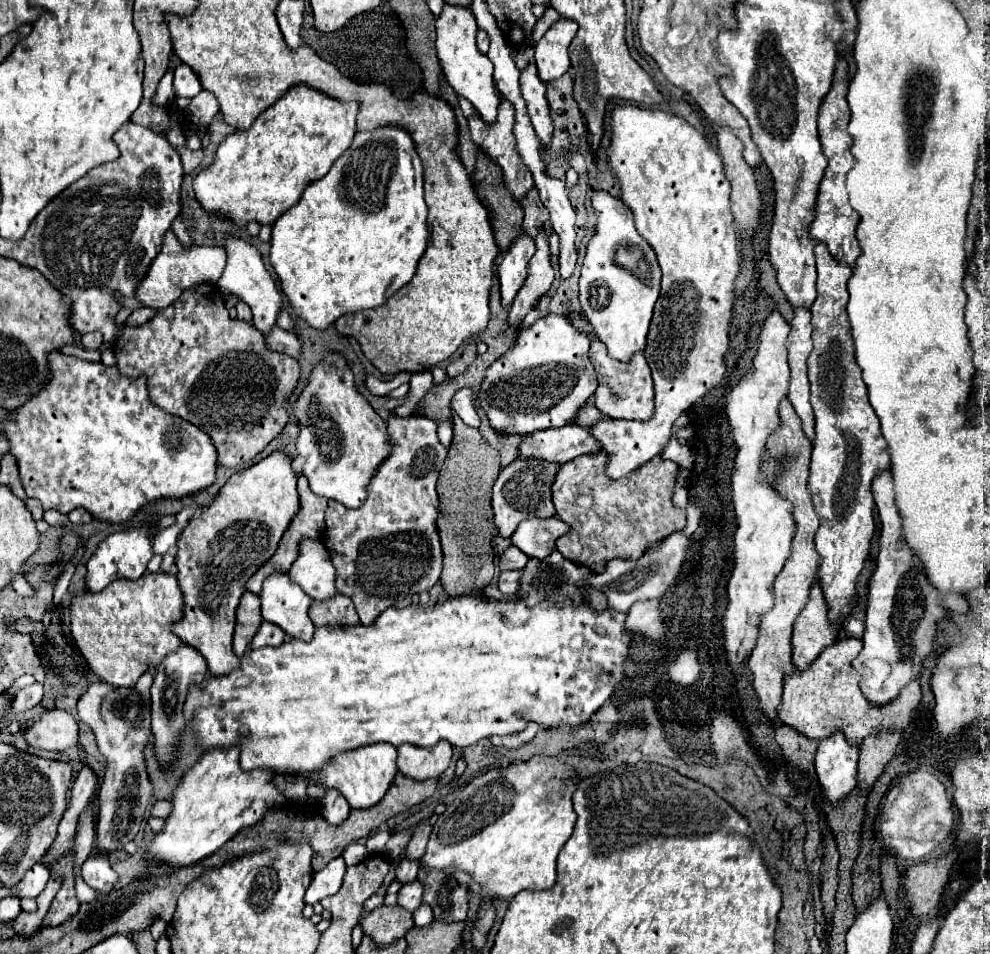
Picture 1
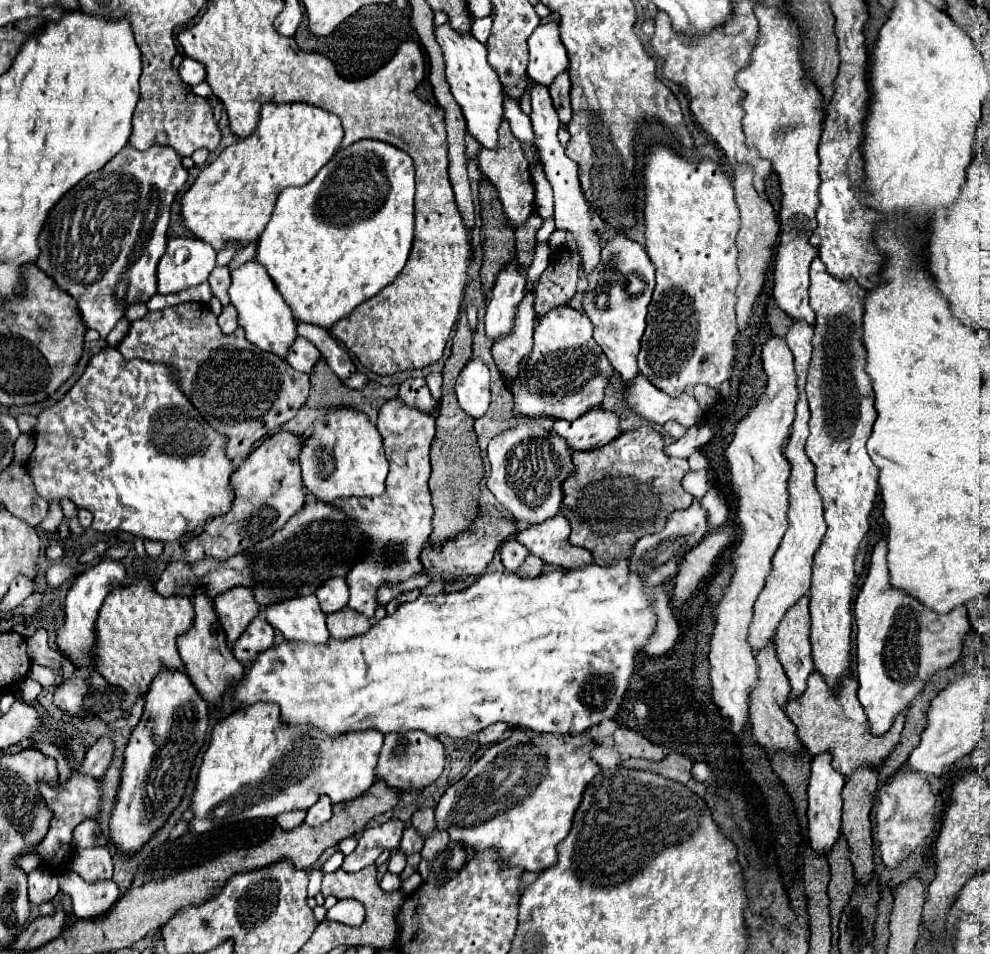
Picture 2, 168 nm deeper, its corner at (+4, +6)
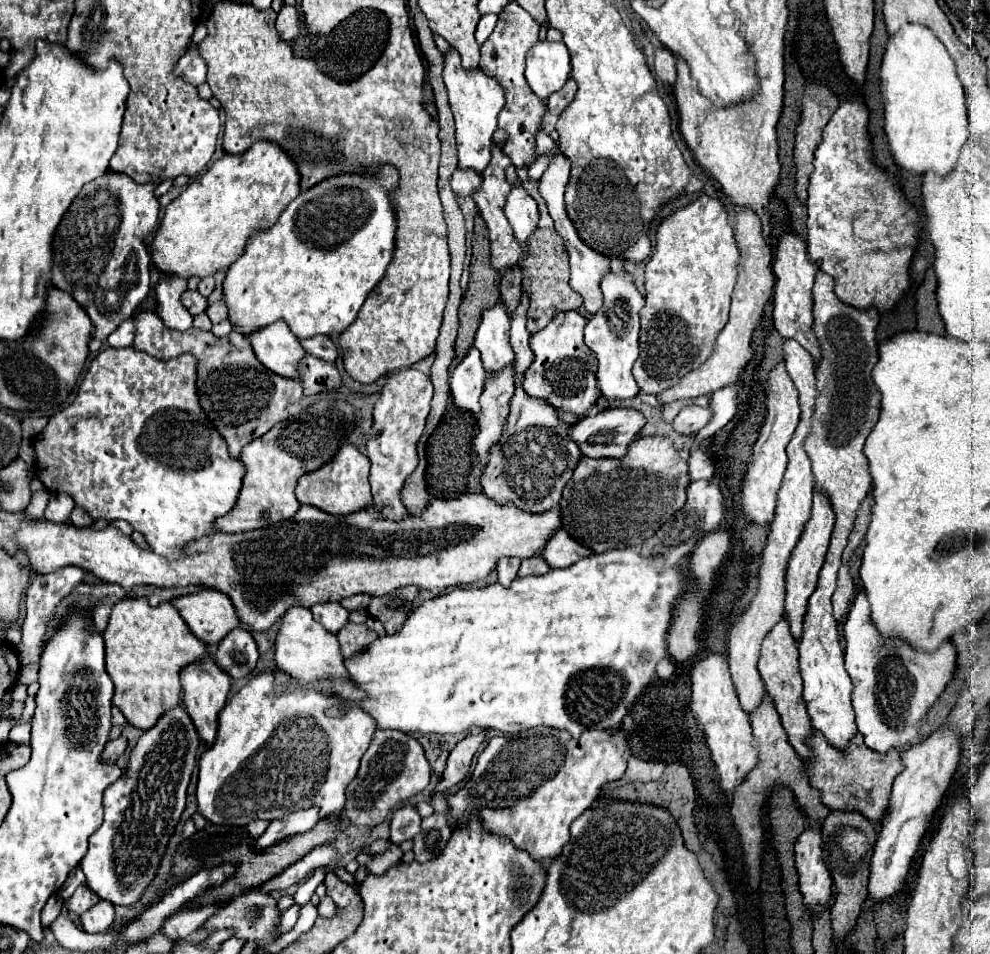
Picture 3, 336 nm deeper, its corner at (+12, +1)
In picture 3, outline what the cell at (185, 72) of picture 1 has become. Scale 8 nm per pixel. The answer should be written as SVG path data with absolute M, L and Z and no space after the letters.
M192 46L176 66L176 74L194 86L200 86L206 82L206 72L208 68L206 68L206 62L200 58L198 46Z

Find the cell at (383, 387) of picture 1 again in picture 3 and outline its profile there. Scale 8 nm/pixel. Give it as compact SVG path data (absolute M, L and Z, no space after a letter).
M312 336L308 340L302 340L302 346L308 354L320 358L320 360L328 360L328 362L334 362L338 352L336 352L336 346L332 344L332 340L328 336Z

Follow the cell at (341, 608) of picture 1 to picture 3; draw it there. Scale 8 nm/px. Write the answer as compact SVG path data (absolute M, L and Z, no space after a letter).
M348 622L348 626L344 626L344 630L340 630L338 642L342 648L342 654L346 658L352 658L358 652L364 652L364 648L370 646L370 642L374 642L378 638L378 634L374 630L370 630L366 624L352 624Z

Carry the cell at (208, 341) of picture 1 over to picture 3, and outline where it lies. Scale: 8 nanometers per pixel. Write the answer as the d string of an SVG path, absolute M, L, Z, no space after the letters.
M142 312L134 318L136 336L134 348L148 352L154 358L176 358L184 352L196 354L200 362L198 370L198 396L204 412L216 426L216 430L228 442L228 452L234 458L240 458L242 448L266 434L274 424L288 418L288 406L300 400L300 382L280 378L278 374L268 372L260 360L254 356L254 350L238 332L230 332L224 338L216 338L212 332L202 332L190 328L188 332L168 330L164 322L154 312Z

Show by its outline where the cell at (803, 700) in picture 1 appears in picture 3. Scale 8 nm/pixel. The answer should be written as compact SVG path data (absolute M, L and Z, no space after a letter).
M820 732L808 738L808 746L812 748L814 758L806 762L804 768L812 786L822 796L822 804L830 810L842 810L842 812L860 810L860 814L866 820L880 822L888 808L892 782L904 770L904 764L900 762L900 754L896 750L890 750L888 754L876 754L874 750L868 750L864 746L860 734L856 734L856 738L850 742L846 752L828 746L828 742L824 742L824 736Z

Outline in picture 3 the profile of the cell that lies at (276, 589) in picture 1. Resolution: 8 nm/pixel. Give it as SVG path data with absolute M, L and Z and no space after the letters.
M292 606L288 614L282 618L280 632L276 636L276 666L284 672L288 672L292 678L300 680L302 684L314 682L314 680L330 680L332 688L338 696L348 700L366 700L366 692L358 690L358 686L352 686L350 674L344 666L344 656L340 652L338 638L328 634L314 618L308 608Z

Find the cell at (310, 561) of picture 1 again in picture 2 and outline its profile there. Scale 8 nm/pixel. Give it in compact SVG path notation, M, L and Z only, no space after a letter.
M332 577L316 589L316 597L324 613L340 611L348 603L348 585L344 577Z

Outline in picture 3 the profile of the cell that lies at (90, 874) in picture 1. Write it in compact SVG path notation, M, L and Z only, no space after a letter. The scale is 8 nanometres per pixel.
M100 900L96 906L92 906L92 910L86 910L80 916L80 922L82 922L82 928L90 934L106 932L114 922L114 906L110 902Z

